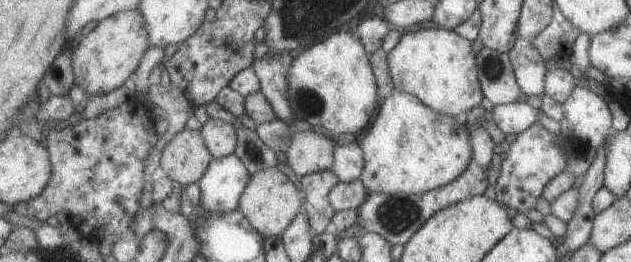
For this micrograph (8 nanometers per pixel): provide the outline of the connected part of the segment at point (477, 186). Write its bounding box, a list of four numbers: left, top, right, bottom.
[358,127,493,244]

